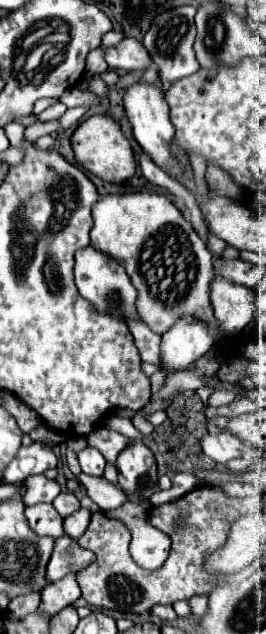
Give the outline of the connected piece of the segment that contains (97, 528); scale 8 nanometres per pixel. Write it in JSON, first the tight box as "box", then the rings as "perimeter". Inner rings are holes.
{"box":[78,486,242,614],"perimeter":[[[214,486],[196,488],[176,502],[152,508],[148,522],[166,532],[172,540],[170,556],[158,570],[144,570],[132,560],[128,552],[130,532],[120,520],[112,520],[104,512],[94,512],[88,530],[78,540],[82,548],[96,554],[96,562],[78,572],[78,584],[84,600],[90,606],[144,614],[156,604],[174,604],[176,600],[188,600],[196,594],[210,594],[216,586],[216,576],[200,568],[200,560],[206,560],[214,550],[226,544],[226,518],[230,512],[242,512],[242,498],[228,498]],[[178,520],[184,522],[184,526],[176,526]]]}

